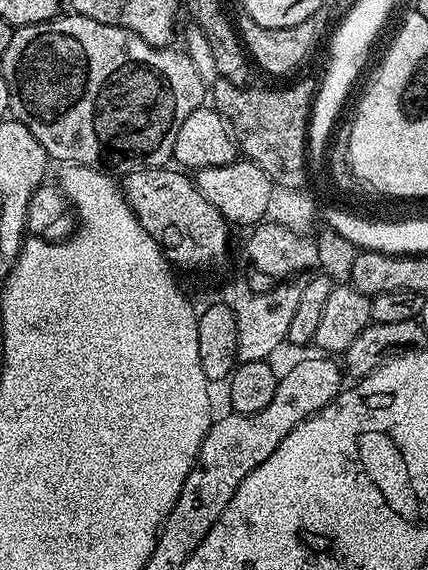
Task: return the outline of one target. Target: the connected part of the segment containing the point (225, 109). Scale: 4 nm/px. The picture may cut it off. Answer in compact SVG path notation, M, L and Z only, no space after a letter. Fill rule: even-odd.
M220 80L211 87L210 102L228 123L238 143L239 153L247 161L258 164L258 168L262 168L275 185L303 187L314 86L308 82L296 82L285 90L260 89L256 86L235 86Z

